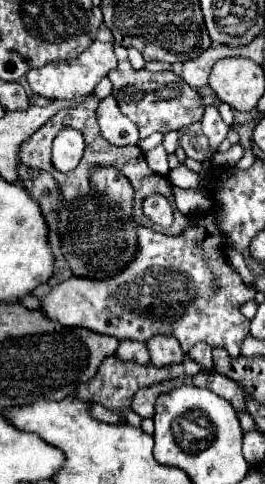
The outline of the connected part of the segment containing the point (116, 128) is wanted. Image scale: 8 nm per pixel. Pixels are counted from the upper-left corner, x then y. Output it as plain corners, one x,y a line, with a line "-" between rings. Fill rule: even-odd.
105,97
97,107
97,123
101,127
101,137
111,145
135,145
139,141
137,127
117,109
113,97

